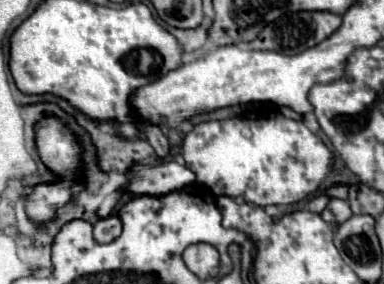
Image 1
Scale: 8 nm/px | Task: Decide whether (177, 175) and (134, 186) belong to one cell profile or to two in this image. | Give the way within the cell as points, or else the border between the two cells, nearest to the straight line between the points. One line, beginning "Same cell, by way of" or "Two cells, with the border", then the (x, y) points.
Same cell, by way of (150, 189)

